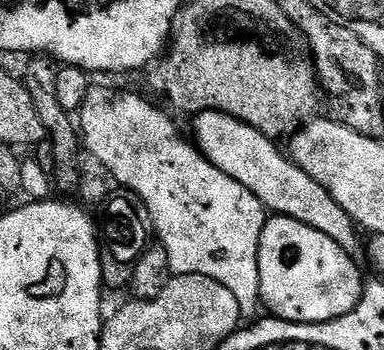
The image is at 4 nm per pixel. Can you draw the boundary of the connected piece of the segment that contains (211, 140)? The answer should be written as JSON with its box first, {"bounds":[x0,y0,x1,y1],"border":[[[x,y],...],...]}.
{"bounds":[193,112,356,245],"border":[[[199,112],[195,120],[198,121],[194,124],[193,139],[198,150],[226,174],[236,178],[236,182],[243,184],[271,213],[296,218],[296,222],[304,222],[328,234],[339,244],[349,245],[356,233],[354,219],[320,182],[316,182],[316,178],[312,178],[312,174],[294,163],[283,149],[282,153],[271,137],[223,112]]]}

